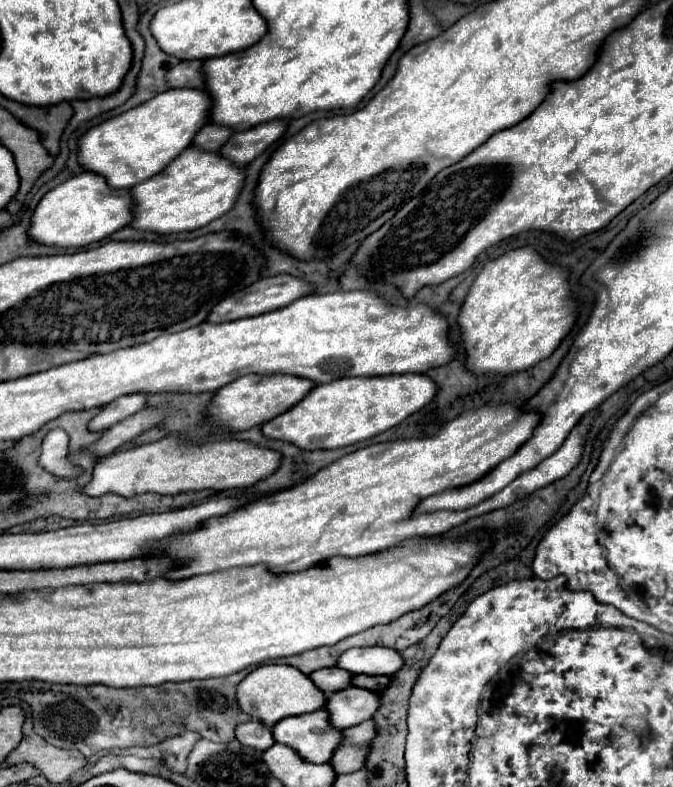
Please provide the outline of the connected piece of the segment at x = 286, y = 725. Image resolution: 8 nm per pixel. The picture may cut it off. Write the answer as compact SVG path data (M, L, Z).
M319 709L313 713L281 719L273 727L273 737L277 743L293 747L311 763L329 763L337 743L341 741L341 731L329 723L329 713Z

